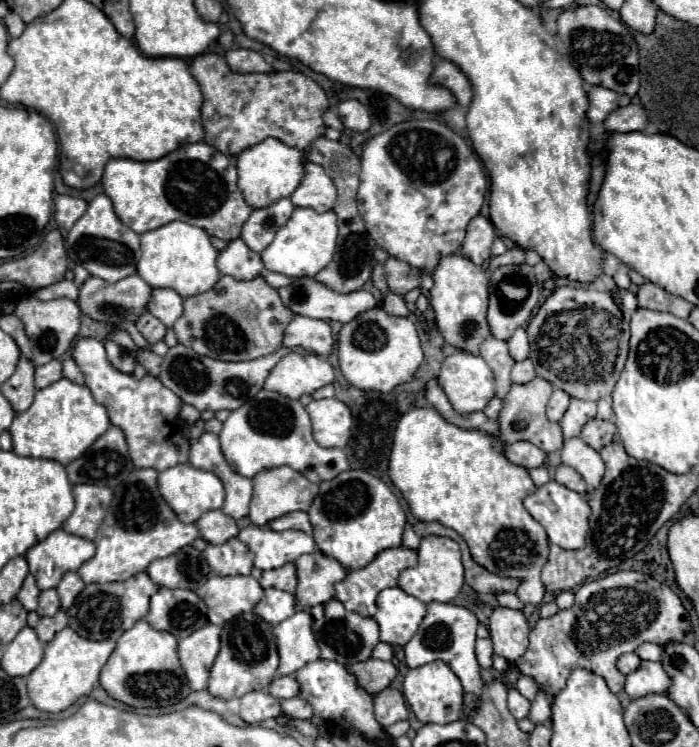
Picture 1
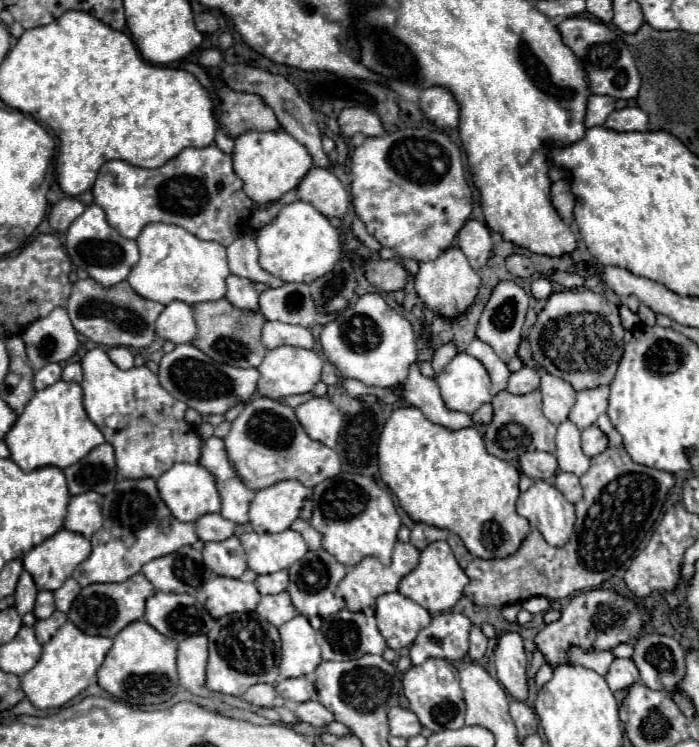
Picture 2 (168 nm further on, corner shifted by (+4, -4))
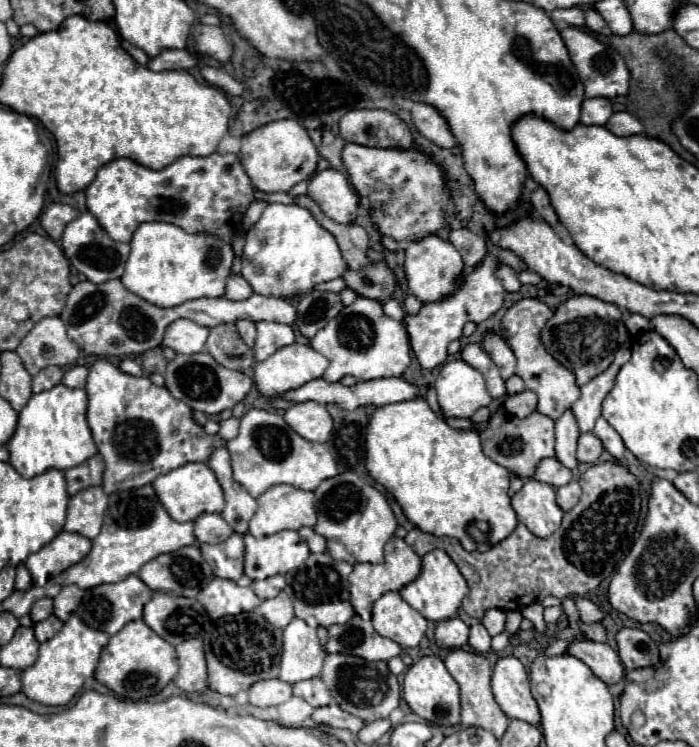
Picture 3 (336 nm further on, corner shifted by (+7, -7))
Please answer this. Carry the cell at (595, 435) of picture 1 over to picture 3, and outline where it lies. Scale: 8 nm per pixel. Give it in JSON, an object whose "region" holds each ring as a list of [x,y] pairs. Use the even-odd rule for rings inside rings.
{"region":[[[582,433],[580,435],[580,439],[578,439],[578,453],[576,453],[580,463],[588,463],[588,465],[596,463],[600,459],[602,451],[604,451],[604,445],[594,433]]]}

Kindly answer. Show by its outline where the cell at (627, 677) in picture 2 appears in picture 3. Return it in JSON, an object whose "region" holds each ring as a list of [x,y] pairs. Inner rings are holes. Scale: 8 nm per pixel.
{"region":[[[578,641],[568,645],[568,653],[584,661],[592,673],[602,679],[606,685],[614,685],[624,677],[624,667],[620,663],[618,653],[606,645],[606,643],[596,643],[596,641]]]}

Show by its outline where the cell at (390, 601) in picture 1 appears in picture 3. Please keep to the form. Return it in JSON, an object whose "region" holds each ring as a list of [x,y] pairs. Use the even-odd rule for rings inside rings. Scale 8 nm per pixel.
{"region":[[[384,593],[374,603],[372,623],[382,637],[396,641],[402,649],[416,647],[422,641],[428,625],[428,621],[398,593]]]}

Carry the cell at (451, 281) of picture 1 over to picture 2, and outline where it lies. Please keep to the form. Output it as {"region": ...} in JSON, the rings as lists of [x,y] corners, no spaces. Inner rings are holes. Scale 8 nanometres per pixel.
{"region":[[[455,246],[445,248],[435,260],[419,262],[419,272],[415,274],[415,290],[421,302],[429,310],[449,318],[455,318],[457,314],[465,312],[473,304],[479,286],[481,286],[481,280],[477,272],[469,266],[469,262],[465,260],[465,254]]]}

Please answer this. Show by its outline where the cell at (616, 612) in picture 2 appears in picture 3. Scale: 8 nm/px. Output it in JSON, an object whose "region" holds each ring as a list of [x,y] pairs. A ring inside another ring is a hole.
{"region":[[[580,597],[576,599],[576,607],[580,611],[580,619],[586,623],[586,625],[592,625],[592,623],[600,623],[604,619],[604,611],[590,599],[586,597]]]}

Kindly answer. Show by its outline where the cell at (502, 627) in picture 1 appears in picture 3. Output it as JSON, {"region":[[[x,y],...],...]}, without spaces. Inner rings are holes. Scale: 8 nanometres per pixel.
{"region":[[[514,655],[500,657],[492,673],[492,693],[496,703],[510,719],[522,719],[530,725],[540,723],[540,711],[530,693],[530,679]]]}

